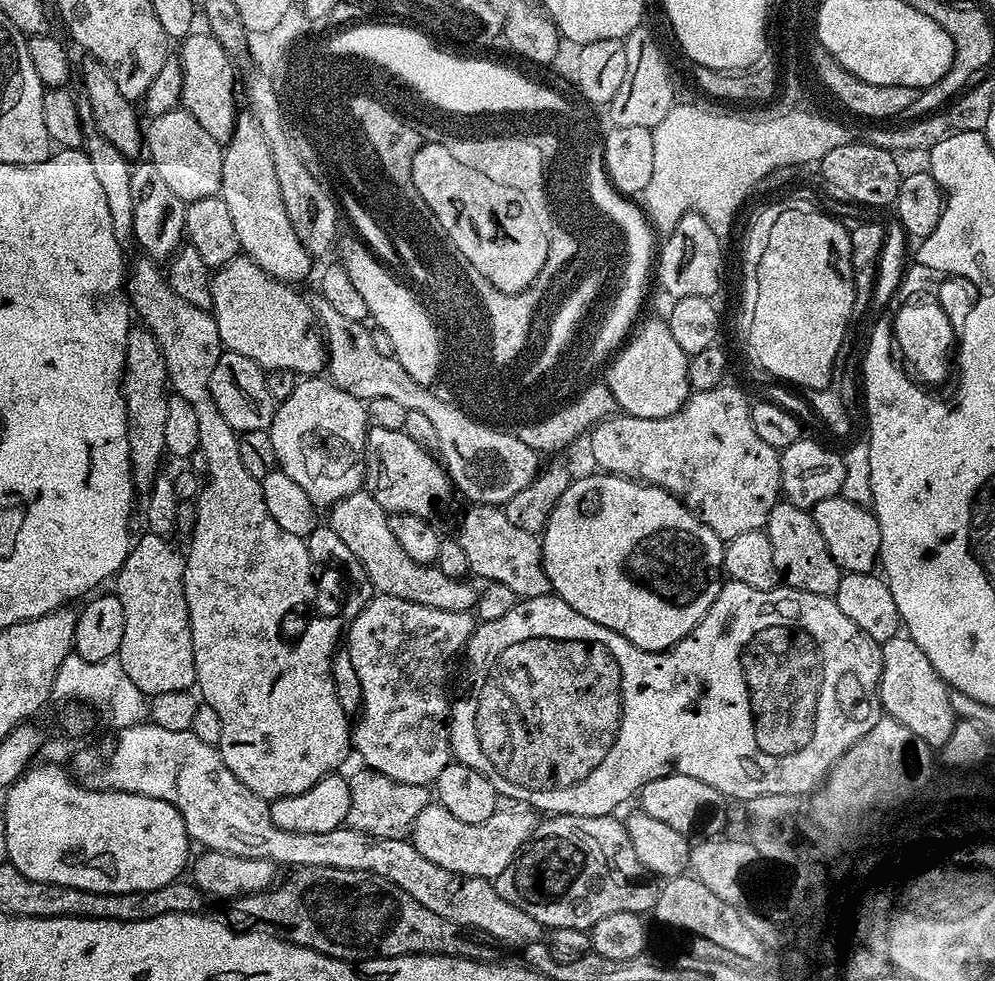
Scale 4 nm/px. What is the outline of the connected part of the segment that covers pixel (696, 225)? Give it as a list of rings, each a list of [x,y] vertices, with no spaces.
[[[688,212],[674,226],[674,230],[663,237],[664,245],[659,245],[658,255],[654,260],[654,276],[660,279],[664,292],[668,298],[690,298],[691,296],[715,297],[720,288],[720,267],[724,264],[724,252],[720,249],[722,238],[710,230],[710,222],[702,218],[697,212]]]

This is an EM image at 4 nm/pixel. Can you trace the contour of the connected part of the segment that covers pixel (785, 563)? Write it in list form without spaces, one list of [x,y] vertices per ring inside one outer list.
[[[777,502],[774,510],[770,510],[766,531],[770,538],[770,550],[774,553],[774,566],[787,587],[799,592],[835,597],[842,573],[834,558],[830,558],[830,550],[826,550],[818,522],[814,522],[809,509]]]

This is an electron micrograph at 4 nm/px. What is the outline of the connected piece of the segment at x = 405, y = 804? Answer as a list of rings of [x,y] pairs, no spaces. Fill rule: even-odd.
[[[357,767],[353,776],[347,777],[350,786],[350,812],[347,827],[362,830],[378,838],[403,840],[412,831],[412,824],[418,814],[430,803],[430,792],[425,785],[394,782],[386,774],[376,772],[373,768]]]

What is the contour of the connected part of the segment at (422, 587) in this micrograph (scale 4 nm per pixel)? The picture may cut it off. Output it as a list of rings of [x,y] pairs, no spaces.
[[[361,490],[342,498],[331,505],[332,512],[326,520],[327,527],[342,538],[342,542],[358,562],[362,562],[362,570],[370,578],[373,589],[381,596],[402,598],[406,602],[418,602],[418,606],[434,606],[438,610],[472,610],[476,606],[478,588],[472,584],[464,584],[463,579],[442,574],[442,570],[430,564],[419,564],[414,558],[406,555],[406,550],[398,546],[398,538],[394,538],[388,521],[389,513],[366,490]]]

